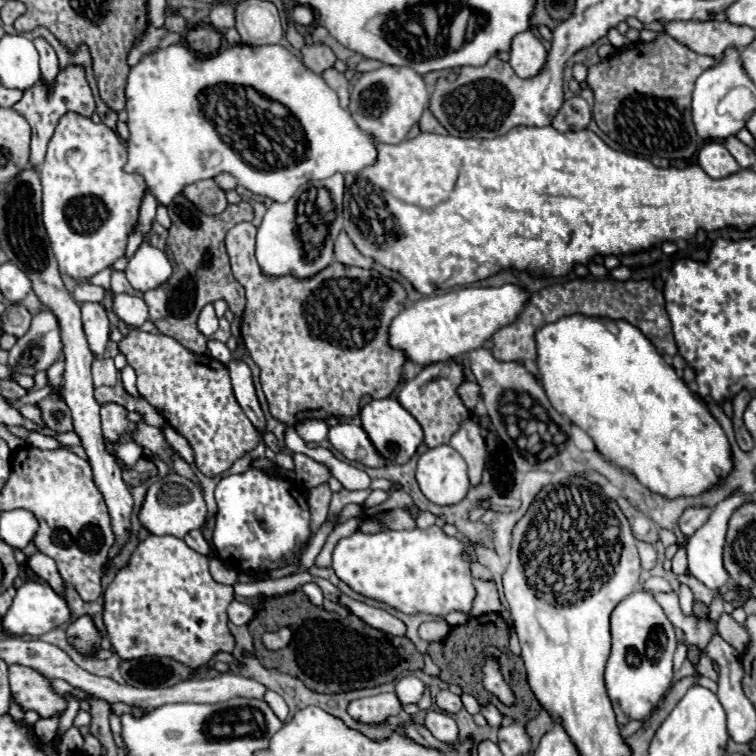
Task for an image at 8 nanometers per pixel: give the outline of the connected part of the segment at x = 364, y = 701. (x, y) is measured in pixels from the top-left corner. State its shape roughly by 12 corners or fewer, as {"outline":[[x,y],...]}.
{"outline":[[394,692],[354,699],[350,717],[368,725],[398,715]]}

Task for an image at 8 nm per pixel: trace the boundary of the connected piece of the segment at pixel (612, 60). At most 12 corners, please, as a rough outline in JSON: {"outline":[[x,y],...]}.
{"outline":[[666,33],[588,71],[594,121],[644,159],[690,159],[714,57]]}

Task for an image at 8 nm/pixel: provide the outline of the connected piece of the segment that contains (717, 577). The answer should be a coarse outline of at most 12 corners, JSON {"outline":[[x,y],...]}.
{"outline":[[734,491],[688,539],[688,571],[714,591],[712,621],[732,611],[718,589],[728,519],[748,495]]}

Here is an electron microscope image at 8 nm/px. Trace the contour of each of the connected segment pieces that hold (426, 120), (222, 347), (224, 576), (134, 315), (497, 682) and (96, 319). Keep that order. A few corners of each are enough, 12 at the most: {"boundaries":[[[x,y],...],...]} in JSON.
{"boundaries":[[[426,109],[420,117],[420,131],[446,135],[446,129]],[[209,340],[207,348],[212,359],[227,365],[232,352],[225,343]],[[210,559],[210,575],[224,585],[238,583],[238,573],[220,559]],[[118,293],[112,313],[130,327],[148,319],[142,297]],[[494,655],[482,665],[484,689],[504,705],[514,705],[514,691],[502,677]],[[82,303],[92,353],[102,355],[110,321],[102,303]]]}

